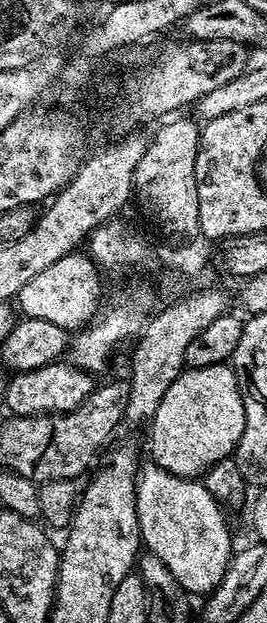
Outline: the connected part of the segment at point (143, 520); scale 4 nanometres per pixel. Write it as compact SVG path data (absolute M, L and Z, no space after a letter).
M154 466L144 467L135 482L135 501L137 502L137 518L139 519L139 535L146 551L152 556L161 558L165 566L173 573L173 578L181 582L181 586L189 594L203 592L209 594L225 578L225 570L233 555L231 548L231 532L223 521L224 509L205 490L205 486L195 478L174 476L169 470Z

